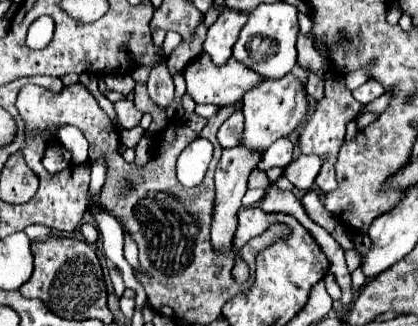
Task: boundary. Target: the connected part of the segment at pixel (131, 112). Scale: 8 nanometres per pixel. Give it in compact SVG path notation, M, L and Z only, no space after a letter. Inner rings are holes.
M122 99L122 101L114 103L114 109L118 113L118 123L124 129L134 129L142 119L142 111L138 111L130 99Z

